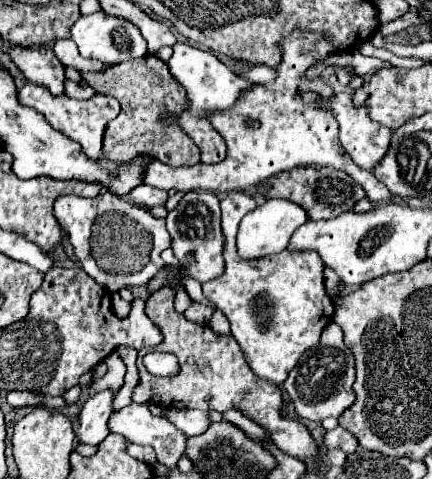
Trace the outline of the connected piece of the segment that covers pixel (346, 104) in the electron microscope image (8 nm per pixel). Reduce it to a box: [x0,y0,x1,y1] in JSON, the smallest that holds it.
[331,91,391,169]

